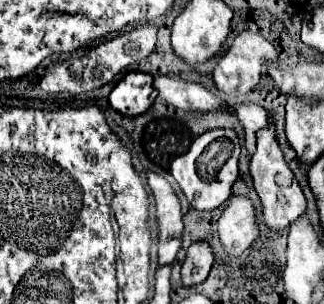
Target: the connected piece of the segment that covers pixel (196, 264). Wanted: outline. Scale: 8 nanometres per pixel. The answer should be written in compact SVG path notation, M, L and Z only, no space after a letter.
M193 243L187 249L187 257L181 267L181 279L185 287L199 285L207 279L209 269L213 265L213 253L207 243Z

